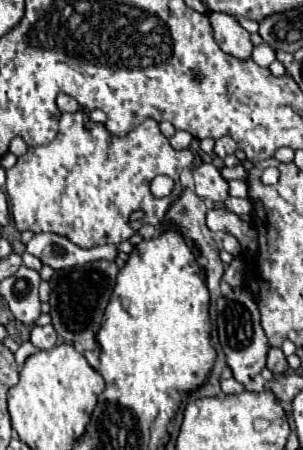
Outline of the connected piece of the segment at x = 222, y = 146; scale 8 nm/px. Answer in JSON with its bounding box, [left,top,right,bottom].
[215,136,237,158]

